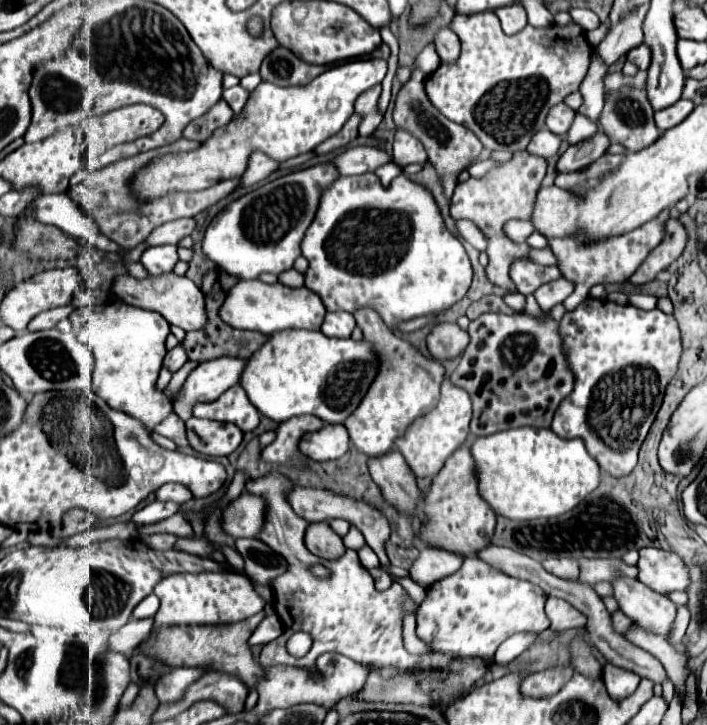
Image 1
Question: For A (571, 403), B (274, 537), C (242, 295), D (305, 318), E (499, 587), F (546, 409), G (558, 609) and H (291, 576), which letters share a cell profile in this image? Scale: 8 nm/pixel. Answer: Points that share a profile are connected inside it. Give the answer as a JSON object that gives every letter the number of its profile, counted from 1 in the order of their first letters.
{"A":1,"B":2,"C":3,"D":3,"E":4,"F":5,"G":6,"H":2}

